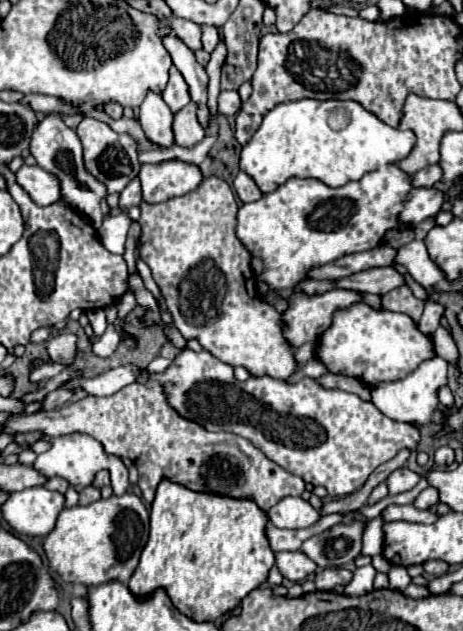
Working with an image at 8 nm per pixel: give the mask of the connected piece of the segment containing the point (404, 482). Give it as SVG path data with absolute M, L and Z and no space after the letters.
M398 468L394 470L388 480L386 480L386 486L388 486L388 494L394 496L394 494L400 494L400 492L408 492L412 490L416 484L418 484L420 476L414 474L412 470L408 468Z

